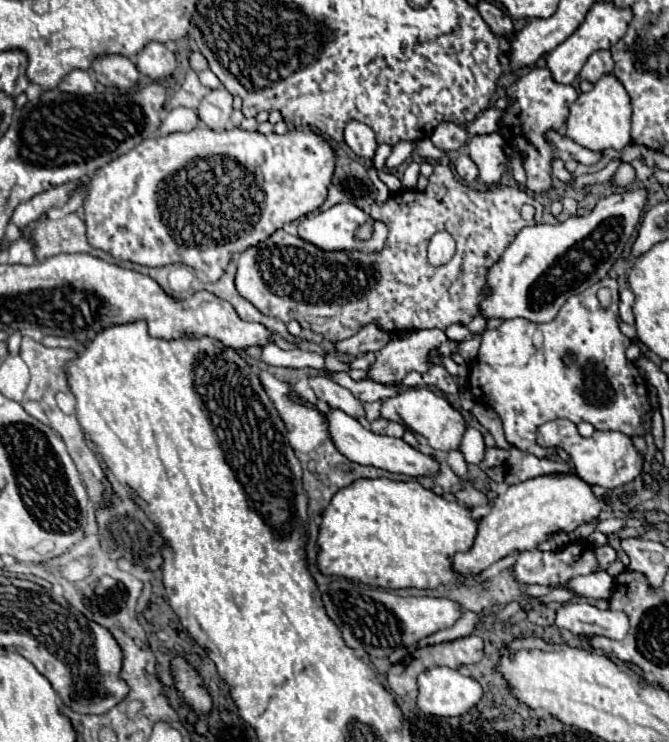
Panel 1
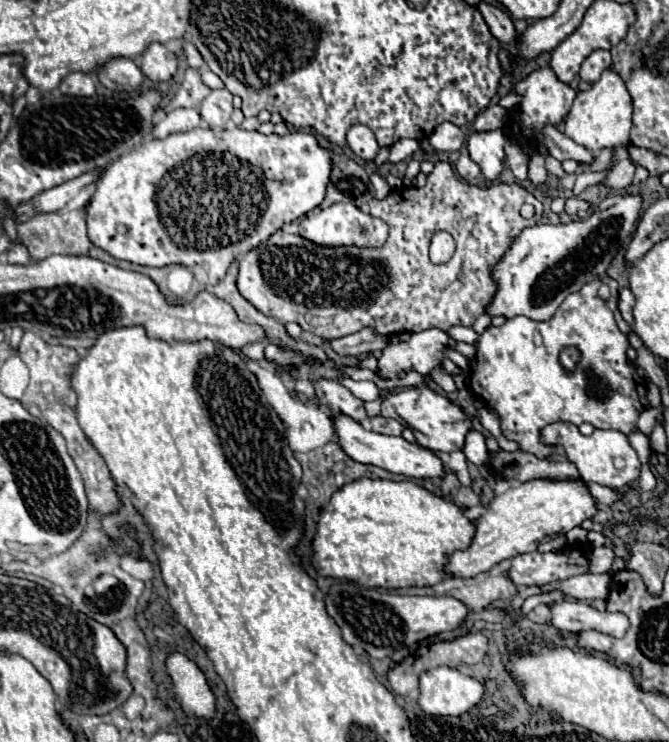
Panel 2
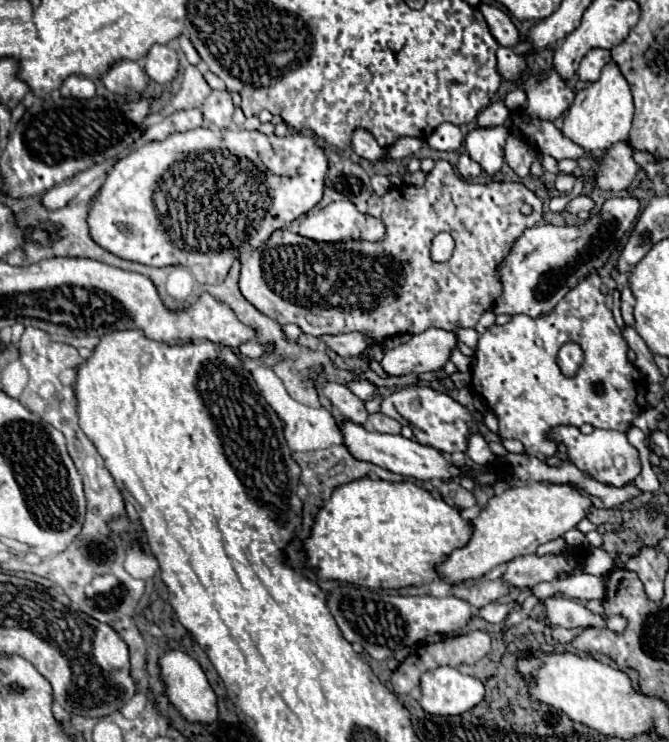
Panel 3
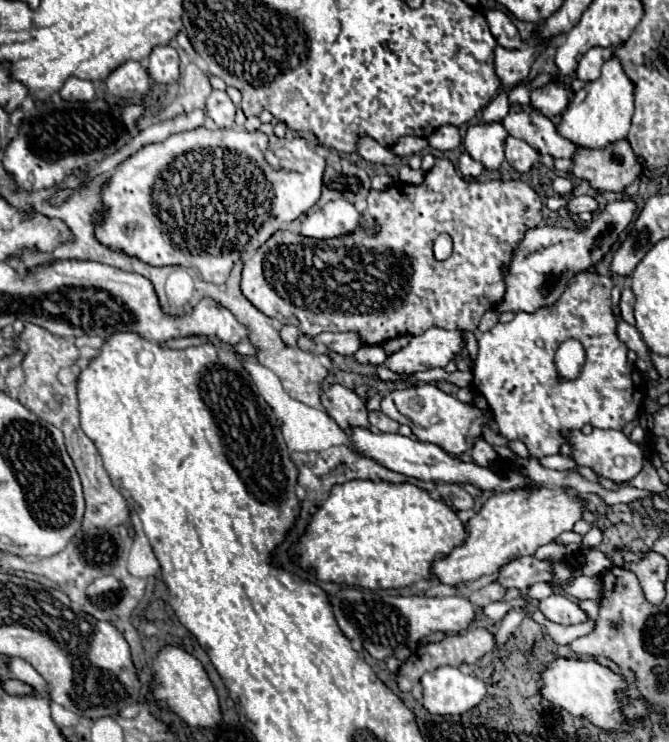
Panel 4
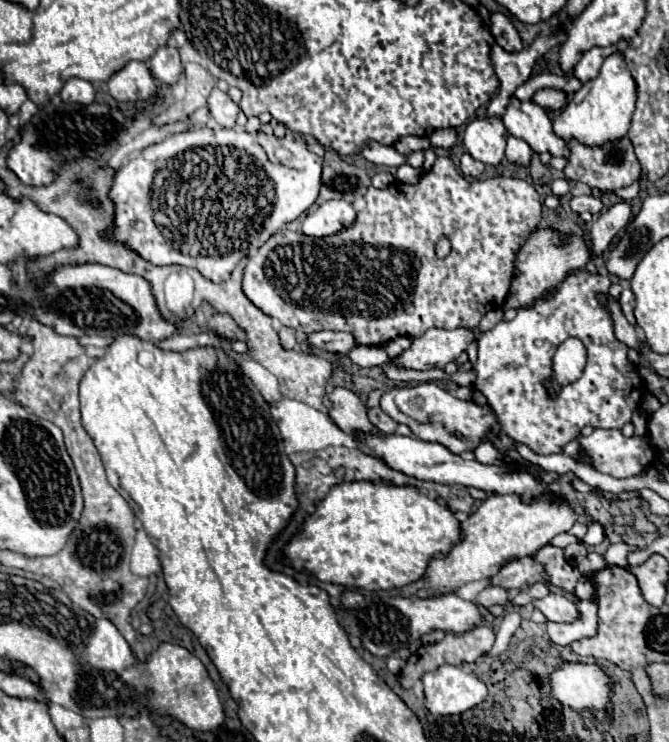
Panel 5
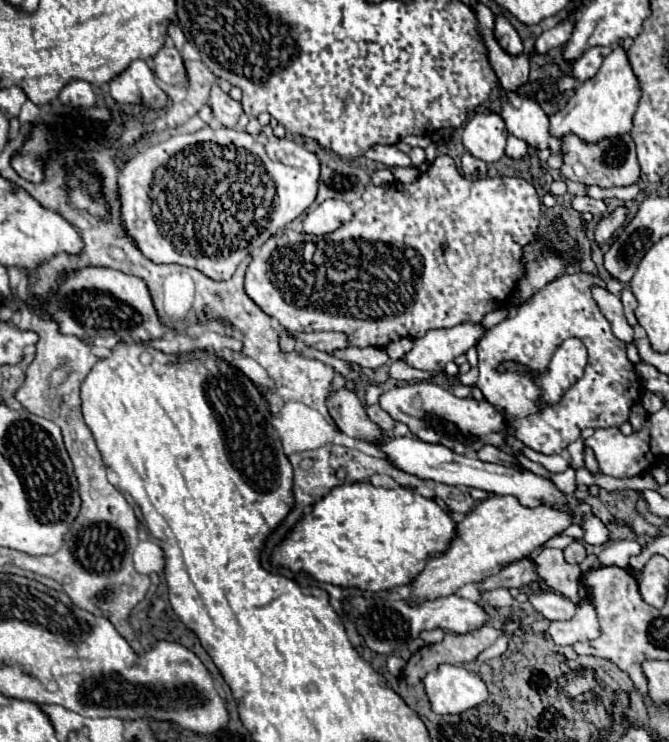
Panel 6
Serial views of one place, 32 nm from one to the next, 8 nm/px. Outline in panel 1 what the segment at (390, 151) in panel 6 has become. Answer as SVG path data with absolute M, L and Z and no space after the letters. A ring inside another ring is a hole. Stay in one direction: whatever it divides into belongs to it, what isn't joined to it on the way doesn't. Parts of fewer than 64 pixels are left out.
M348 120L344 128L344 142L362 158L374 158L376 152L376 140L374 132L370 126L358 122L358 120Z

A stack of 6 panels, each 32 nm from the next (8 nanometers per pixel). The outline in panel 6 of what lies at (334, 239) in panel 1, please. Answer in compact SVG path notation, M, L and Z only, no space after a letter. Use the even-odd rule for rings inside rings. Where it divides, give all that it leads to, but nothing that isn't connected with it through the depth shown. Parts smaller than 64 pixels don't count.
M326 200L316 210L310 210L304 218L304 232L314 236L326 236L350 222L354 210L342 200Z

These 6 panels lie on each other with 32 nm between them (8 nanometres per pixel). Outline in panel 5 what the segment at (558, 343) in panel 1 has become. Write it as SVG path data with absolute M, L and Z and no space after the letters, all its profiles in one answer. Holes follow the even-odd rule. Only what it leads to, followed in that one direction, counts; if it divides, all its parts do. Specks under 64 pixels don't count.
M578 272L566 278L562 286L558 286L558 294L550 298L550 302L538 302L538 306L532 306L530 310L518 310L516 318L510 322L498 322L492 330L478 336L478 362L476 362L476 382L474 388L480 390L488 406L498 416L498 424L502 434L510 436L514 442L526 444L534 454L558 454L562 452L562 446L574 440L584 426L592 428L622 428L626 422L632 420L632 414L636 412L640 400L642 400L642 380L636 374L636 368L630 366L626 352L628 346L618 342L614 336L614 322L610 318L608 308L600 302L600 292L610 292L610 278L590 272ZM566 338L578 338L588 350L588 360L584 366L582 376L562 386L562 390L556 396L550 396L548 392L548 380L552 378L552 358L558 348L558 340Z

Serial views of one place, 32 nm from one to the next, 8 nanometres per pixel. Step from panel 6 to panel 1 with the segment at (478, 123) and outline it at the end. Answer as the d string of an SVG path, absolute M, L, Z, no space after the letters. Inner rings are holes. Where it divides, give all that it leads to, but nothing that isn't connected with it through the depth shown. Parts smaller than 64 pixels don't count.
M498 132L486 134L486 136L472 136L468 142L470 158L478 166L478 178L486 186L498 184L502 178L504 164L506 164L502 144L504 144L504 138Z

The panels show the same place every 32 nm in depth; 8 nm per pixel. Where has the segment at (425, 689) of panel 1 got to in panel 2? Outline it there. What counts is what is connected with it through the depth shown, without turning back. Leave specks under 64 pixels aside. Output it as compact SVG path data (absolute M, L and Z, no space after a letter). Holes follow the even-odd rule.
M440 666L420 674L420 698L418 704L426 714L434 716L460 716L480 702L484 686L452 670Z

